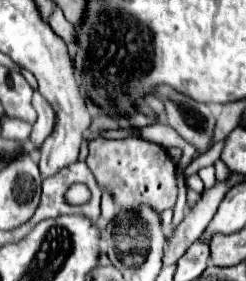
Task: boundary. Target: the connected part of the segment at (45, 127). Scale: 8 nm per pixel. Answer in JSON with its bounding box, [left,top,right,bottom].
[30,92,54,150]

